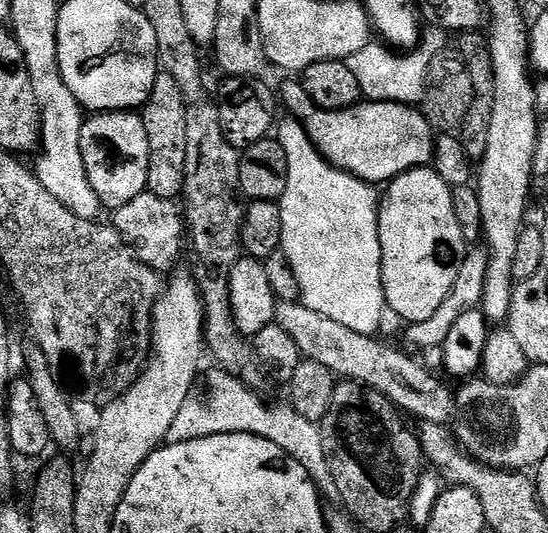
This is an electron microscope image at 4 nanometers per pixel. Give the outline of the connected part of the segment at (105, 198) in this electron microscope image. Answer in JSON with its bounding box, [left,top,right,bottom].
[81,112,149,212]

